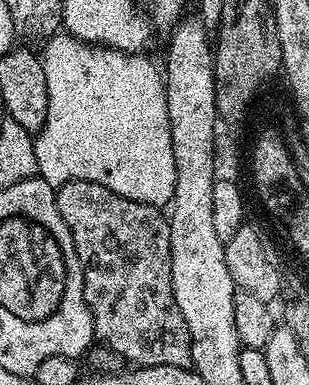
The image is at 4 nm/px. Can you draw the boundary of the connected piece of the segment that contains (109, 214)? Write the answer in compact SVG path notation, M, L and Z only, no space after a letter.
M72 179L69 183L56 188L59 217L67 221L67 229L75 241L75 253L79 253L83 273L83 297L89 306L93 318L93 333L98 340L105 342L104 346L112 351L114 356L130 359L130 364L139 367L154 367L167 365L168 367L189 367L191 364L191 337L187 333L187 321L183 321L183 313L179 313L179 305L175 305L175 293L171 289L171 229L166 212L159 207L152 207L149 203L131 201L111 189L98 183Z

